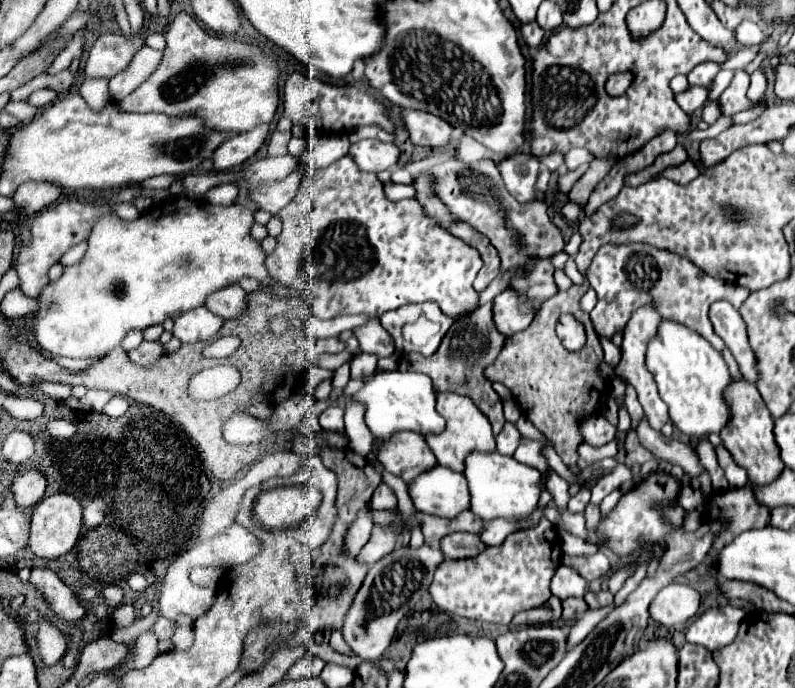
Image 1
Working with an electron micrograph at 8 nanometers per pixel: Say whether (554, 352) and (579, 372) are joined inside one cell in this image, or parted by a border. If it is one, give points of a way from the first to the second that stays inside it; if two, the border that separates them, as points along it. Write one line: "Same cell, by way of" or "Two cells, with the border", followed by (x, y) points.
Same cell, by way of (568, 360)

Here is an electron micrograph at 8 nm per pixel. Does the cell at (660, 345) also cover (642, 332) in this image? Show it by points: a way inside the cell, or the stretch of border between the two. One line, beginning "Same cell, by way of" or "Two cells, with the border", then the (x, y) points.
Two cells, with the border (663, 320), (660, 323), (656, 336), (648, 343), (646, 363), (648, 369), (654, 374), (654, 379), (656, 380), (660, 397), (668, 406), (670, 422)

